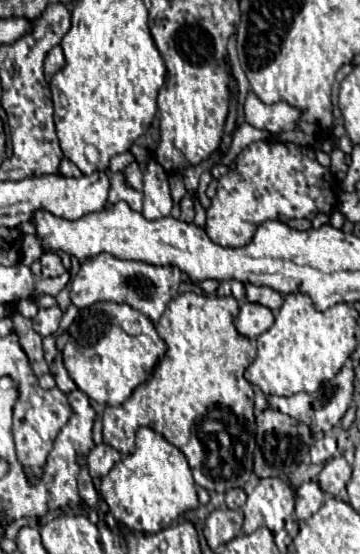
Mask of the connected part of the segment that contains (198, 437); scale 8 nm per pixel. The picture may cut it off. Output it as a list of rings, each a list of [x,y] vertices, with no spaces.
[[[187,292],[187,294],[181,294],[177,298],[173,298],[169,304],[167,304],[167,310],[165,314],[161,316],[161,320],[157,322],[157,332],[159,336],[167,342],[167,354],[165,358],[157,364],[157,368],[153,370],[151,378],[145,380],[133,394],[131,398],[123,404],[123,406],[107,406],[105,412],[103,412],[103,442],[107,442],[109,446],[113,446],[115,450],[119,450],[121,454],[127,455],[135,451],[135,436],[139,426],[149,426],[153,428],[155,432],[161,432],[165,436],[165,440],[169,440],[173,446],[177,446],[185,456],[187,456],[187,462],[193,470],[193,478],[199,486],[203,486],[205,490],[209,492],[225,492],[227,488],[233,488],[237,484],[237,476],[243,472],[243,484],[249,480],[251,472],[253,472],[253,452],[255,452],[255,416],[253,416],[253,390],[251,390],[251,384],[243,378],[243,372],[245,368],[251,364],[251,360],[255,358],[255,346],[251,344],[249,338],[241,336],[235,326],[233,326],[233,320],[239,312],[239,304],[233,296],[227,296],[227,298],[221,298],[221,296],[197,296],[193,292]]]

